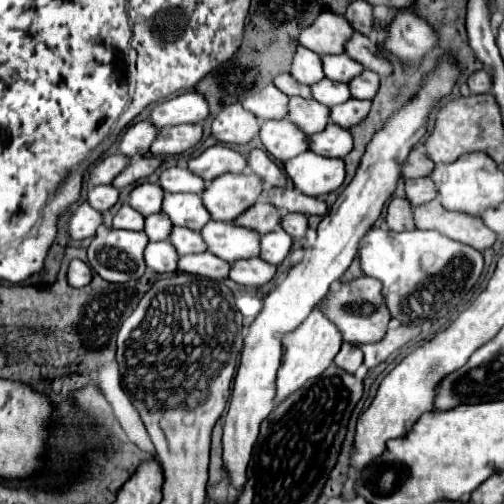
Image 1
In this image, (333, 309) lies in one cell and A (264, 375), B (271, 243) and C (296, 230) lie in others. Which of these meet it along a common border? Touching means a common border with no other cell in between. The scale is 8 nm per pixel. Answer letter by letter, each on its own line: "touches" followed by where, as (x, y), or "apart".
A: touches (328, 291)
B: apart
C: apart

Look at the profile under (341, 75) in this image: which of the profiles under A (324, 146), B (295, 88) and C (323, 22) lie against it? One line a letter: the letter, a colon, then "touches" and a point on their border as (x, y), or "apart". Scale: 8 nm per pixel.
A: apart
B: apart
C: touches (332, 54)

